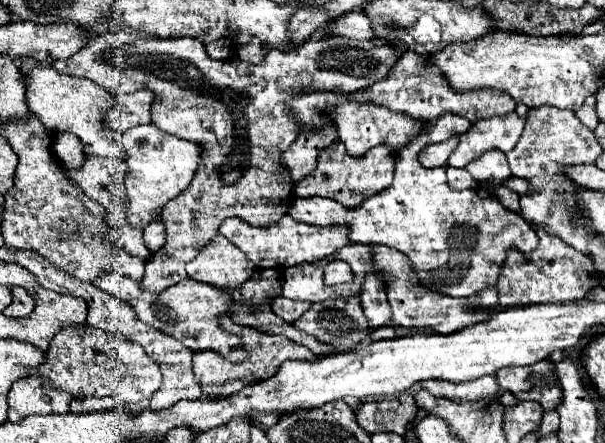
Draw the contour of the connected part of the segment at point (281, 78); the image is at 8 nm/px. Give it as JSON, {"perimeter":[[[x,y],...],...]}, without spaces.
{"perimeter":[[[106,31],[98,37],[92,37],[80,51],[76,51],[72,57],[68,59],[58,59],[52,63],[52,67],[58,71],[58,73],[66,73],[66,75],[76,75],[76,77],[86,77],[94,83],[98,83],[100,87],[104,87],[106,91],[112,91],[114,95],[124,95],[124,93],[130,93],[130,91],[138,91],[138,89],[150,89],[156,93],[156,101],[154,101],[154,107],[152,107],[152,121],[166,133],[172,133],[172,135],[178,135],[180,139],[188,139],[188,141],[196,141],[202,145],[202,169],[198,169],[196,177],[192,179],[192,187],[188,187],[186,191],[182,191],[182,195],[178,195],[174,201],[166,203],[162,207],[162,219],[164,219],[164,225],[166,225],[166,245],[154,253],[154,257],[146,263],[146,273],[144,273],[144,287],[150,289],[150,291],[164,291],[166,287],[172,287],[174,283],[186,279],[186,263],[192,261],[200,249],[210,243],[216,235],[218,235],[218,227],[222,225],[224,219],[228,217],[238,217],[238,219],[244,219],[246,223],[254,225],[254,227],[270,227],[274,223],[278,223],[284,215],[288,214],[291,202],[293,201],[293,189],[294,181],[290,177],[290,171],[284,167],[282,163],[282,153],[296,141],[296,135],[298,135],[298,127],[300,127],[300,121],[298,117],[294,115],[294,111],[284,105],[286,101],[290,101],[294,97],[294,93],[314,93],[314,91],[342,91],[342,93],[358,93],[362,89],[368,89],[370,85],[374,85],[376,81],[380,79],[386,79],[388,77],[388,71],[396,65],[396,61],[400,59],[398,51],[394,51],[392,47],[384,45],[384,43],[370,43],[370,41],[354,41],[354,39],[346,39],[346,37],[328,37],[328,39],[320,39],[320,41],[306,41],[302,47],[296,47],[292,51],[270,51],[270,55],[266,55],[266,59],[262,63],[244,63],[244,61],[214,61],[208,57],[206,49],[202,43],[198,43],[198,39],[194,37],[172,37],[172,39],[156,39],[156,41],[150,41],[150,43],[130,43],[124,39],[124,33],[114,33],[114,31]]]}

